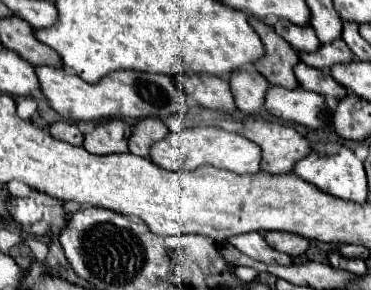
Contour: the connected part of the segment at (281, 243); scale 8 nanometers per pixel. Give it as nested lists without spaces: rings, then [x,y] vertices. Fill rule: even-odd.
[[[270,231],[264,235],[266,243],[270,243],[270,247],[274,247],[276,251],[282,251],[282,253],[288,253],[292,257],[300,257],[308,251],[310,243],[308,239],[300,237],[300,235],[294,235],[294,233],[278,233],[278,231]]]

